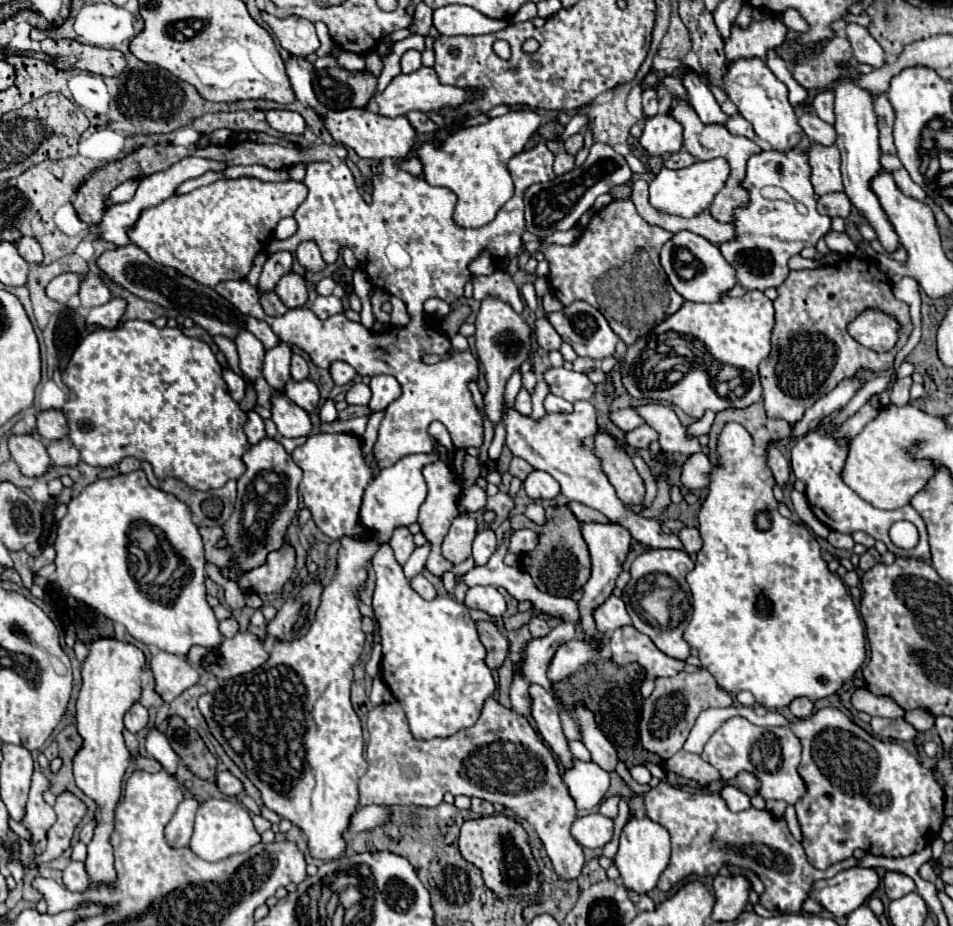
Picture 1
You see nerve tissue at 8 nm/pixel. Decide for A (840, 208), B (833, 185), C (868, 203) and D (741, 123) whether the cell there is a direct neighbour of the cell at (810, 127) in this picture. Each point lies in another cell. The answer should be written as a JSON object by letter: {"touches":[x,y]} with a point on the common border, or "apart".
{"A":"apart","B":{"touches":[822,145]},"C":{"touches":[836,134]},"D":"apart"}

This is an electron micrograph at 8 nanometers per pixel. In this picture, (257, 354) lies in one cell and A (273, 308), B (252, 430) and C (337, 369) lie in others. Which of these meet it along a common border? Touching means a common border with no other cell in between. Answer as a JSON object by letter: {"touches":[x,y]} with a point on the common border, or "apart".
{"A":"apart","B":"apart","C":"apart"}

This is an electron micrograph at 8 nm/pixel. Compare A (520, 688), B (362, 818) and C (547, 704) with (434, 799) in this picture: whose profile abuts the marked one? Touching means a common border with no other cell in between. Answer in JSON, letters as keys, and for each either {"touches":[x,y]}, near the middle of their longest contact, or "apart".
{"A":{"touches":[519,713]},"B":{"touches":[374,804]},"C":{"touches":[545,742]}}

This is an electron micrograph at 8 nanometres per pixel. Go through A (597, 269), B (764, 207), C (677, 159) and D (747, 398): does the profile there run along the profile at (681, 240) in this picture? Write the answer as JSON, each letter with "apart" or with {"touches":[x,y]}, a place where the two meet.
{"A":{"touches":[659,258]},"B":{"touches":[728,262]},"C":"apart","D":{"touches":[704,302]}}

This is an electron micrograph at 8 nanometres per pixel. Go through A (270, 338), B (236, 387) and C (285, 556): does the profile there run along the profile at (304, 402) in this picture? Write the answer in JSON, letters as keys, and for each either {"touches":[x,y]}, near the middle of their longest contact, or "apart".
{"A":"apart","B":"apart","C":"apart"}

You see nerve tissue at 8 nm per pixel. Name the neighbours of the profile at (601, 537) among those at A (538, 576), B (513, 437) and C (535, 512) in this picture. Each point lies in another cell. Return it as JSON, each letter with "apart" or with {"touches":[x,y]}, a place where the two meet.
{"A":{"touches":[588,552]},"B":{"touches":[627,529]},"C":"apart"}

